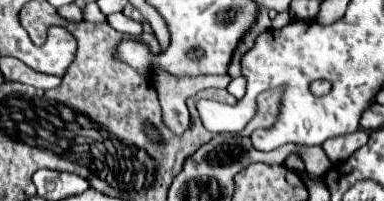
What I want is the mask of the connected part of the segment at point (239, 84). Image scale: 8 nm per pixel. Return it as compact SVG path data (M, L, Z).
M244 77L232 79L232 83L228 85L228 91L230 91L236 99L242 99L244 93L246 93L246 79L244 79Z

